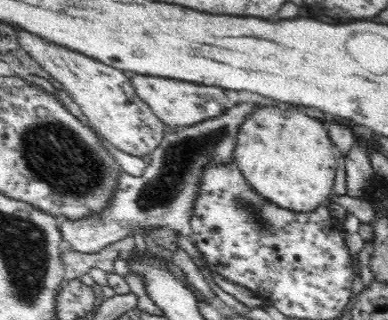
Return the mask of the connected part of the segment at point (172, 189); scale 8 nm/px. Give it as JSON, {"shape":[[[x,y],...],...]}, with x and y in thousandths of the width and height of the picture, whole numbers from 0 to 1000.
{"shape":[[[619,319],[603,334],[590,334],[577,353],[513,378],[500,391],[456,391],[423,394],[420,438],[405,453],[387,481],[389,503],[376,513],[363,547],[348,550],[330,538],[309,531],[309,547],[299,575],[299,594],[289,609],[278,650],[255,663],[250,675],[211,688],[173,688],[165,678],[147,681],[149,716],[168,756],[168,769],[198,788],[242,791],[296,753],[312,750],[345,725],[374,725],[402,709],[430,706],[472,738],[487,744],[495,731],[490,713],[490,675],[495,672],[500,625],[513,606],[513,569],[523,531],[544,513],[564,513],[564,506],[593,506],[601,469],[601,450],[608,447],[608,419],[619,403],[619,388],[629,369],[652,350],[657,334],[652,322]]]}

